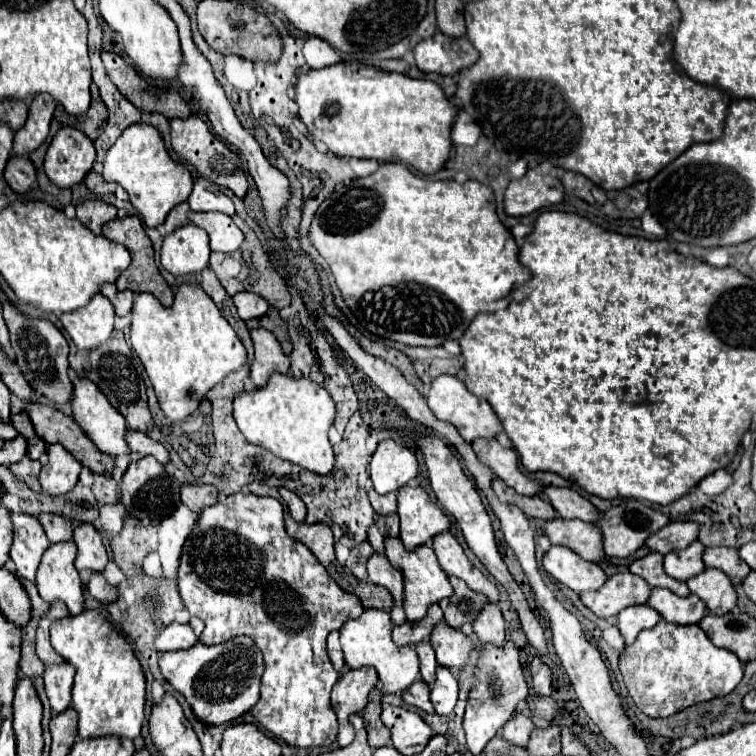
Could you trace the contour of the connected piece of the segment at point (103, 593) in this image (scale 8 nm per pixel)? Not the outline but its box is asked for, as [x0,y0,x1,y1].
[87,574,117,604]

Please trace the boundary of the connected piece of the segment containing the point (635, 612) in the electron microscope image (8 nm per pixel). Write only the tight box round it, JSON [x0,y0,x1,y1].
[617,604,661,646]

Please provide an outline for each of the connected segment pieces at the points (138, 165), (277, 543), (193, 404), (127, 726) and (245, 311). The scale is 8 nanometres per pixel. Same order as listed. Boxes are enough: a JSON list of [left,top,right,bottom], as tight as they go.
[[103,124,193,228],[179,492,365,748],[131,284,247,422],[51,610,145,740],[233,292,269,320]]

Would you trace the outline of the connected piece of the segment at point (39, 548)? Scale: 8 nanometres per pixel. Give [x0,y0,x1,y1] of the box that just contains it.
[11,512,49,582]

